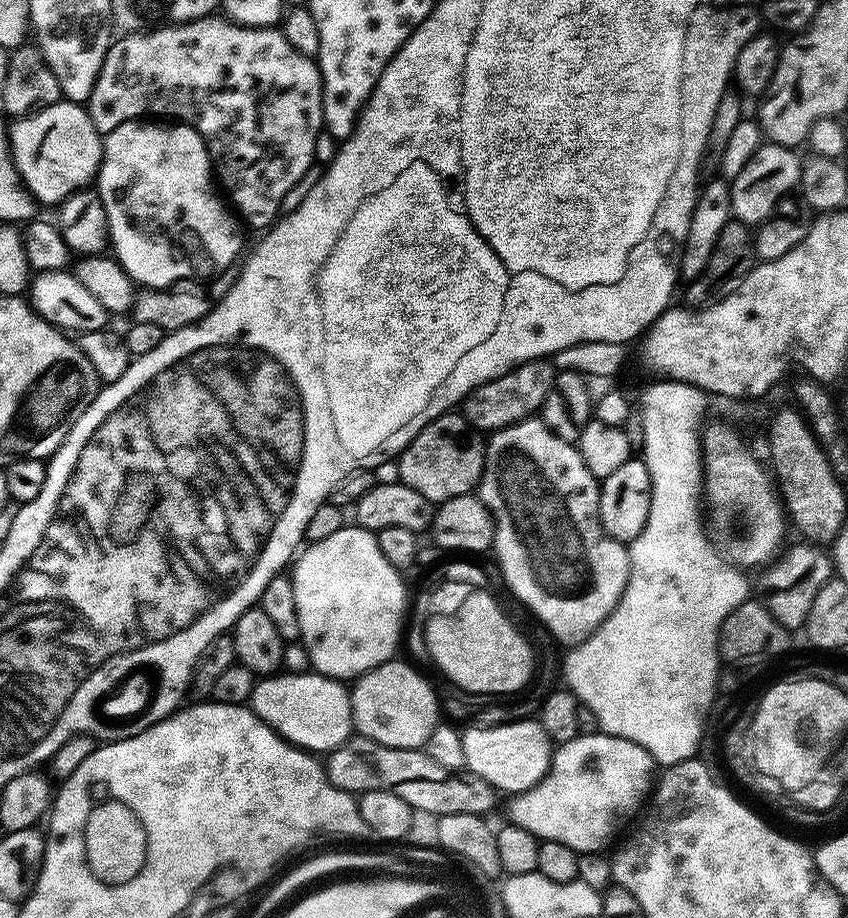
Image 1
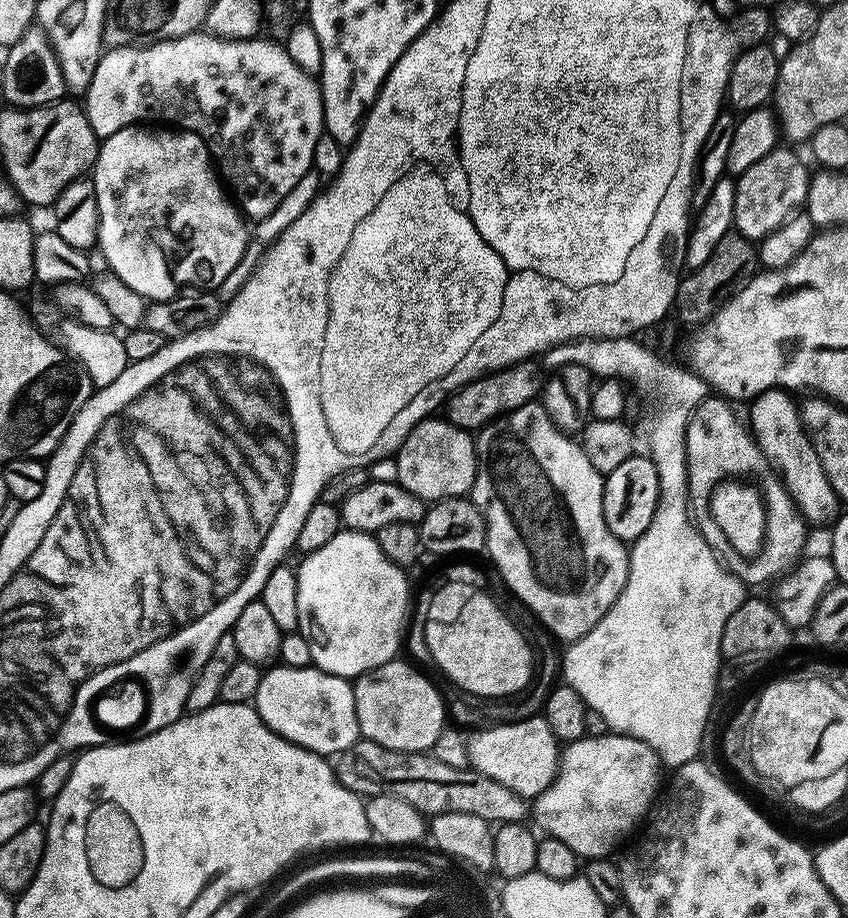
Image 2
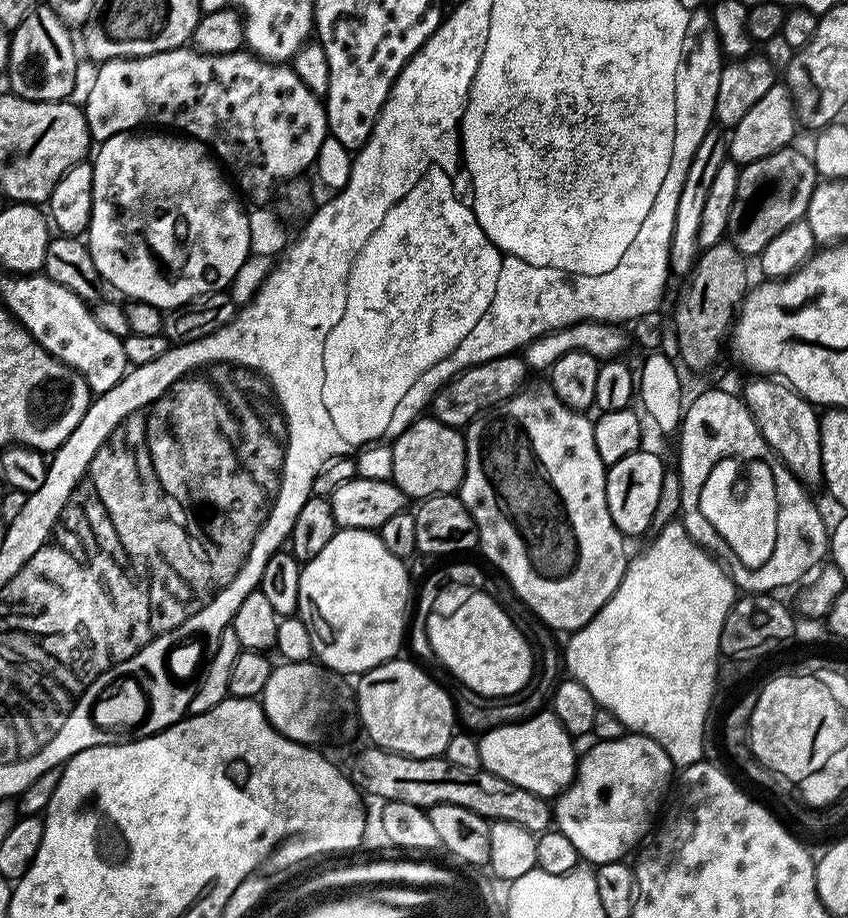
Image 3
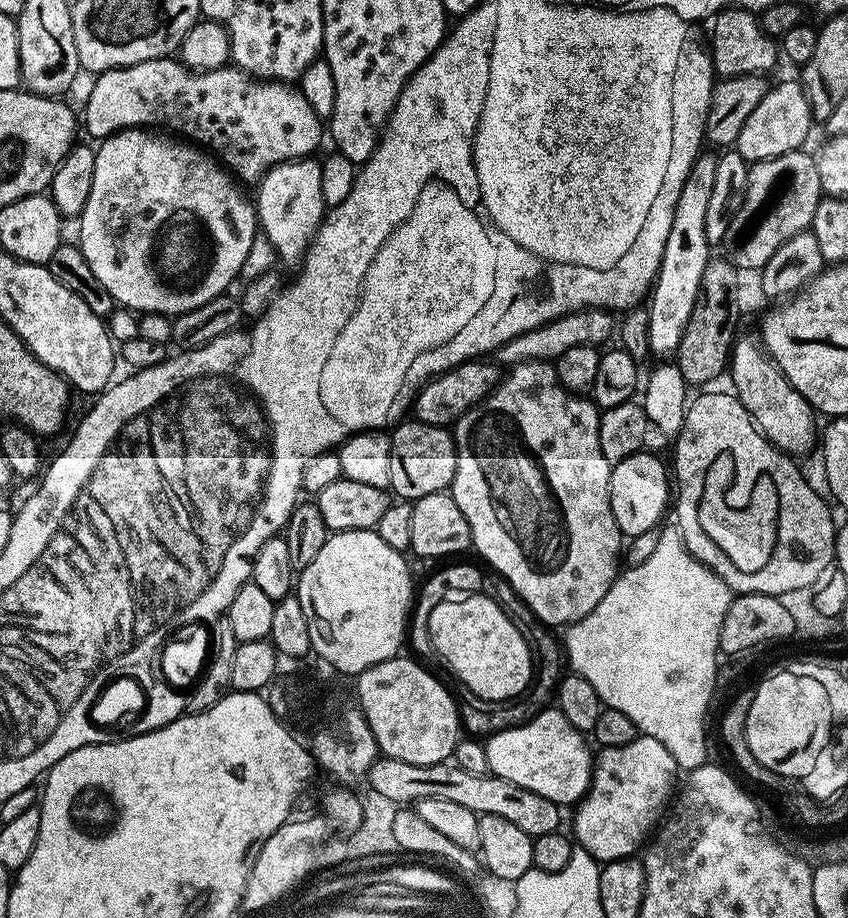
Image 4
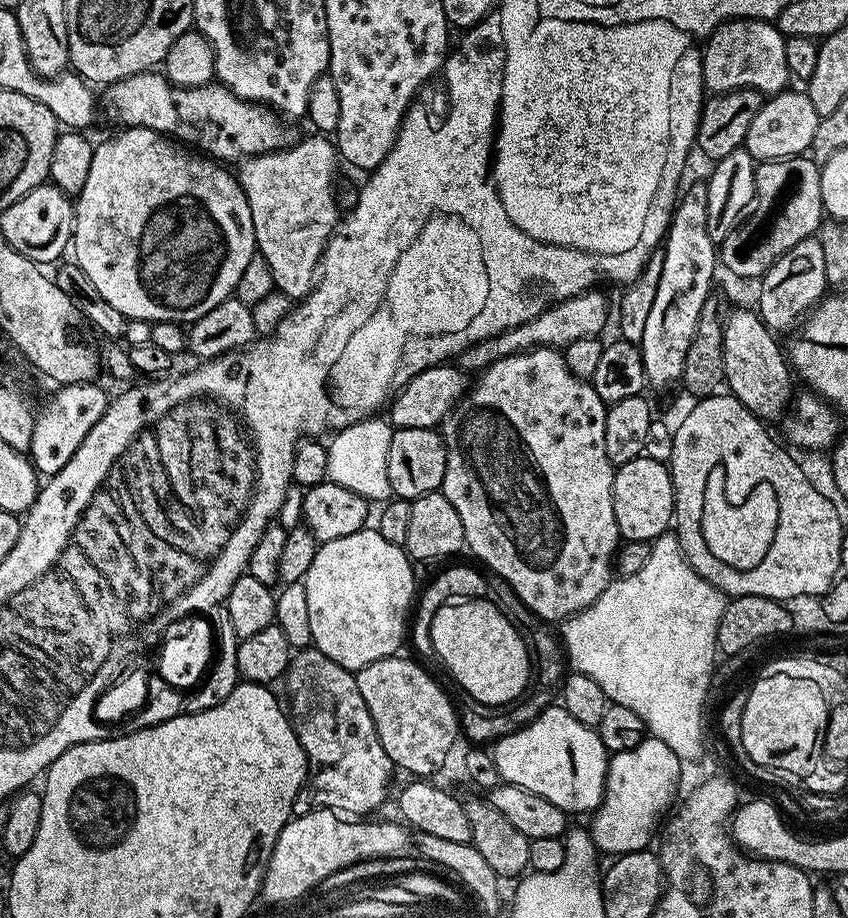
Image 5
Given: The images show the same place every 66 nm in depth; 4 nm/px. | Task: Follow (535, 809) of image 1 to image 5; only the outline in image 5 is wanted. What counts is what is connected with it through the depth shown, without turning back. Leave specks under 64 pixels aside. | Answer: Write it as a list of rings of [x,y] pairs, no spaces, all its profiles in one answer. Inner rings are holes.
[[[645,738],[634,750],[609,755],[604,798],[590,823],[592,841],[601,853],[612,852],[613,857],[624,856],[628,852],[645,851],[651,845],[648,843],[652,835],[655,832],[657,835],[666,813],[673,807],[672,799],[677,799],[679,766],[678,754],[674,754],[666,742],[655,738]]]

